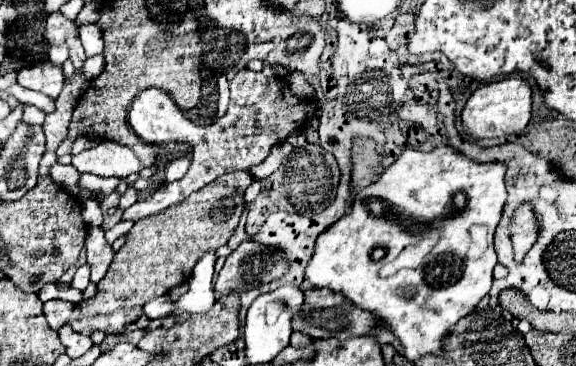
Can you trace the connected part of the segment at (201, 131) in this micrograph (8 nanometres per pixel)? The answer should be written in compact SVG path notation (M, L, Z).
M248 68L240 70L230 82L230 106L214 126L192 124L174 104L174 100L160 88L148 88L140 92L134 98L128 112L128 120L136 136L148 144L158 144L158 146L166 146L172 142L190 144L194 156L188 172L180 180L162 184L148 200L132 204L128 210L124 210L122 220L136 222L154 216L172 204L180 204L192 192L214 182L224 172L248 170L254 164L260 164L268 156L274 144L286 140L288 134L304 128L306 112L308 112L308 100L302 100L296 94L292 94L284 80L270 80L264 74L252 72Z

